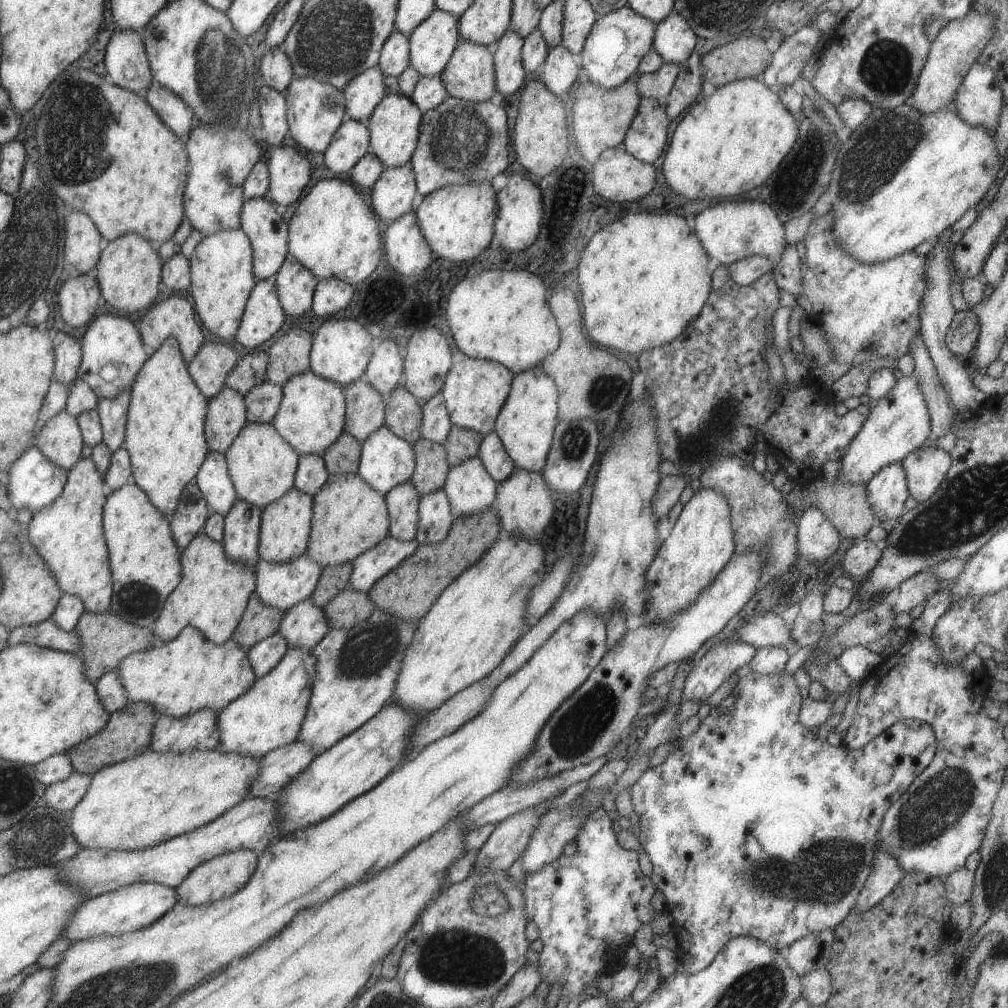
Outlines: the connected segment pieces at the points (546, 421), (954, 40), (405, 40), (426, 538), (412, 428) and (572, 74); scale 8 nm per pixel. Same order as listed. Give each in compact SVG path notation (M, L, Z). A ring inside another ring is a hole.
M541 364L513 375L511 391L498 413L494 430L516 467L539 473L545 467L553 432L560 420L558 395L557 384L544 372Z
M970 10L964 18L950 20L931 42L925 67L920 71L914 94L911 96L913 109L923 115L929 115L949 108L950 103L955 100L963 78L977 62L979 52L982 52L987 40L990 40L994 21L990 10L987 13Z
M395 30L383 44L378 66L385 76L398 77L410 65L409 37Z
M443 488L422 495L419 502L418 530L415 536L419 544L442 542L449 533L455 516Z
M404 386L385 397L385 424L396 436L413 445L421 437L423 410L419 400Z
M560 44L549 49L540 78L555 95L567 100L568 92L575 88L579 68L580 63L573 52Z

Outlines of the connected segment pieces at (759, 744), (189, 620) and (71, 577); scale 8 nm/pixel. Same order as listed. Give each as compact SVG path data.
M785 670L772 676L752 672L747 677L740 678L732 690L732 696L728 695L728 698L711 707L709 714L700 721L696 732L687 738L678 738L666 760L658 766L648 767L629 788L633 810L641 824L639 841L652 863L651 879L657 890L664 894L666 910L675 918L676 934L680 938L678 959L687 974L693 975L708 968L721 948L737 936L759 938L773 949L781 951L803 936L833 929L840 924L855 908L858 895L871 875L875 850L878 848L877 832L886 811L906 792L909 784L916 780L930 761L934 760L938 749L934 729L920 719L897 720L890 728L856 750L849 750L844 743L835 747L828 741L820 740L799 719L803 705L800 690L794 677Z
M200 532L190 541L190 544L181 551L183 568L180 584L168 595L158 620L152 628L158 643L170 642L187 626L197 628L208 640L221 645L233 638L236 627L246 610L250 595L257 587L257 564L249 565L226 556L222 543L212 540L206 533Z
M81 458L69 470L69 475L58 498L49 505L33 513L28 526L31 543L36 547L48 568L58 581L64 593L78 595L85 604L85 608L93 613L101 613L111 608L113 595L113 578L110 570L109 548L105 541L103 508L106 504L107 494L104 492L103 474L96 468L95 462L89 458Z

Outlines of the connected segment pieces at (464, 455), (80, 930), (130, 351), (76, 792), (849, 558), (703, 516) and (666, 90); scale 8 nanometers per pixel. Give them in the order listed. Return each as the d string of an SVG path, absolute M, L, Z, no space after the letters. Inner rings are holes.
M453 425L444 443L448 464L451 467L458 466L462 461L478 457L482 439L479 432Z
M132 883L115 891L90 897L71 916L65 936L74 942L98 935L131 933L160 920L176 903L178 895L174 887L156 883Z
M111 309L108 314L100 314L90 321L90 326L87 326L81 339L81 345L83 357L78 377L87 382L102 398L114 398L122 389L130 388L139 368L142 368L149 357L133 317Z
M74 771L66 780L47 786L44 800L50 808L59 811L72 810L86 794L93 775Z
M856 539L853 546L847 550L844 560L840 565L840 571L848 574L858 582L866 580L866 576L874 570L881 557L882 547L875 542L863 539Z
M702 487L683 506L670 535L657 550L656 558L647 568L651 605L644 612L644 621L665 619L682 611L698 593L726 566L735 553L734 531L731 525L731 506L719 490Z
M664 63L653 73L641 73L638 81L639 93L652 100L666 98L673 89L676 77L681 69L678 63Z

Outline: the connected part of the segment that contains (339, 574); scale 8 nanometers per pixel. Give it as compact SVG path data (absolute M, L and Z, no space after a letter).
M350 561L324 567L311 596L314 604L324 608L325 604L330 602L342 589L350 586L349 580L352 573L353 564Z

